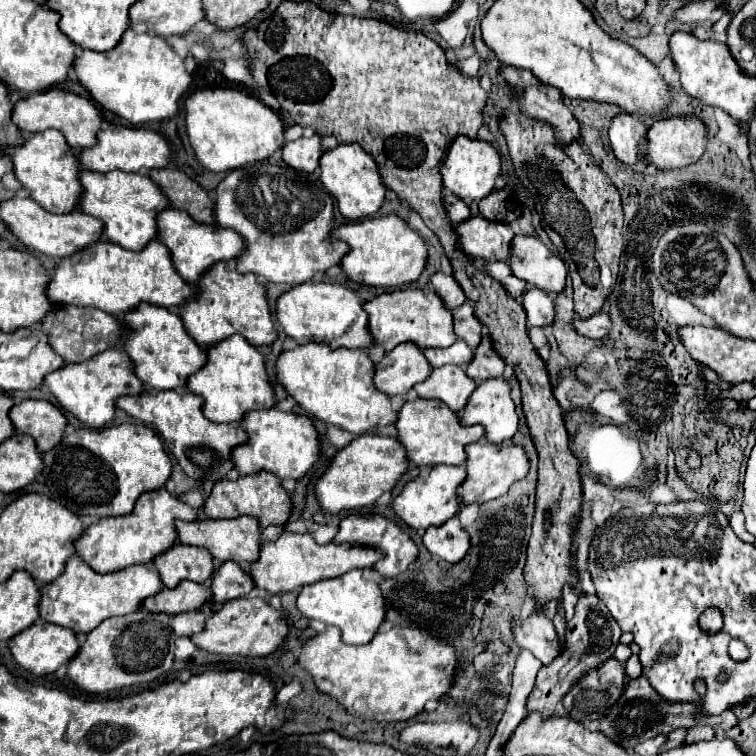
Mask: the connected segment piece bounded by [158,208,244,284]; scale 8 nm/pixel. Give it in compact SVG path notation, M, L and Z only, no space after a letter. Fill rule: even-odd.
M168 208L158 216L158 240L168 246L178 274L190 284L196 284L200 276L204 276L204 272L216 262L234 260L244 250L244 238L238 232L232 232L230 228L222 228L216 224L200 224L192 220L188 212L176 208Z

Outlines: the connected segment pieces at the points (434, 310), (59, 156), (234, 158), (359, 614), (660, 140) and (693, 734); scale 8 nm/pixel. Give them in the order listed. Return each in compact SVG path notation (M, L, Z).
M396 290L380 294L378 298L364 304L368 316L370 316L370 330L376 340L376 346L390 352L402 342L416 342L422 350L426 350L426 358L434 368L456 364L456 366L468 366L474 352L470 346L466 346L462 340L458 340L452 324L452 310L444 306L442 298L434 290Z
M46 130L42 134L34 134L34 138L26 140L24 146L10 148L8 154L14 160L16 178L22 182L24 188L32 192L32 200L36 200L42 208L54 214L68 214L78 208L78 200L82 198L82 184L78 180L78 172L82 168L76 152L72 152L62 132Z
M234 88L198 90L186 98L186 128L198 162L210 172L236 170L266 160L286 144L284 122L252 94Z
M350 570L338 578L304 586L296 604L306 618L338 626L346 644L368 644L378 634L378 628L386 618L386 600L380 592L380 586L374 580L364 580L362 570Z
M672 116L654 122L648 128L648 156L646 160L658 168L682 168L692 162L698 162L706 152L706 124L694 116Z
M696 726L696 728L688 730L684 744L694 744L694 742L702 742L702 740L712 740L712 738L714 738L714 730L710 726Z

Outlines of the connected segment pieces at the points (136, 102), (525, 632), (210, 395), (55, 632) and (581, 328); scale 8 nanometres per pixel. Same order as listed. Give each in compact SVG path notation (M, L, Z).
M126 30L114 50L84 50L76 58L74 70L80 84L102 108L130 120L134 126L176 116L180 100L192 84L192 72L186 70L184 60L164 38L154 34L136 34L134 30Z
M532 612L524 622L518 622L514 626L514 636L518 646L530 650L544 666L562 654L562 642L546 612Z
M238 334L208 350L206 366L190 376L186 388L206 400L204 414L212 422L240 422L246 412L272 408L276 404L274 388L266 374L266 358Z
M38 620L36 624L32 624L30 628L22 630L20 634L16 634L10 642L8 642L8 648L12 652L12 656L16 658L16 662L26 668L28 672L36 674L36 676L44 676L44 674L52 674L56 672L60 666L68 664L80 650L80 644L78 644L78 638L76 634L70 630L70 628L60 628L60 626L54 626L54 624L46 624L44 626L44 620Z
M600 312L598 316L592 316L590 320L576 320L574 328L578 330L578 334L586 336L586 338L598 338L598 340L606 340L610 336L610 316Z

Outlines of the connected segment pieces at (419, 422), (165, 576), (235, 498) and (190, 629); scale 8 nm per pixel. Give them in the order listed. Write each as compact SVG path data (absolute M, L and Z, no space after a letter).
M416 398L412 402L406 402L398 412L396 428L400 432L400 442L406 446L410 462L420 466L436 466L436 464L464 464L466 452L464 448L472 442L478 442L484 436L484 428L480 424L476 426L464 426L460 424L460 416L452 412L444 402L438 400L424 400Z
M174 544L168 552L154 558L166 588L176 588L182 580L206 582L214 574L214 560L206 548Z
M270 472L240 476L238 480L222 480L216 482L210 496L204 504L204 514L208 518L238 518L238 516L256 516L260 520L260 528L270 524L286 524L292 514L292 496L282 488L280 478Z
M184 612L172 618L172 628L176 632L176 636L194 636L198 632L204 630L206 624L206 616L204 612Z

